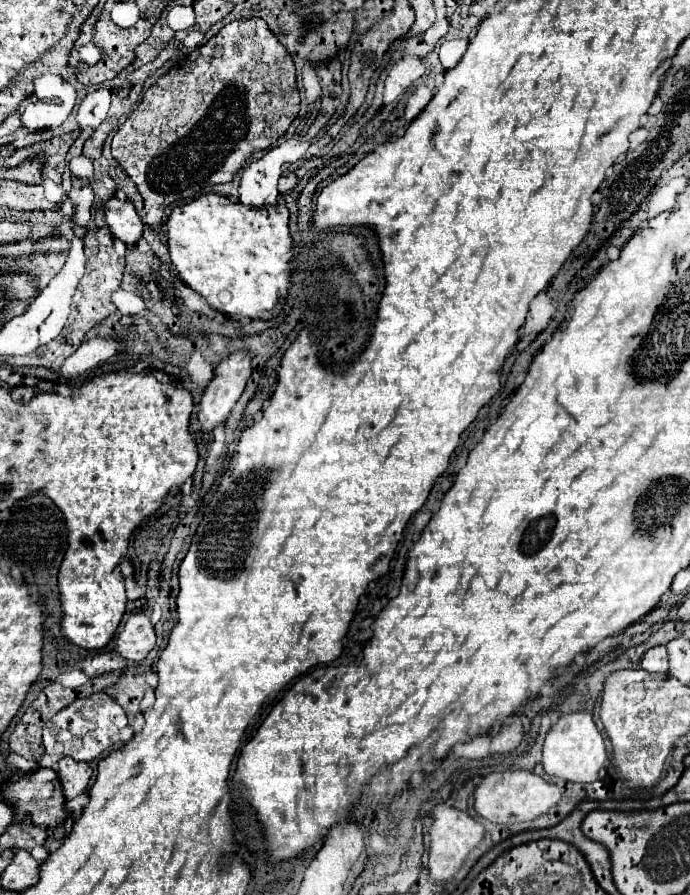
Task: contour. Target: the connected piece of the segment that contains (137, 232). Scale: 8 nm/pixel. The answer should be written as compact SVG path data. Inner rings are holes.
M119 198L107 200L105 202L105 220L109 224L111 234L123 240L127 246L137 244L145 228L131 200L119 200Z

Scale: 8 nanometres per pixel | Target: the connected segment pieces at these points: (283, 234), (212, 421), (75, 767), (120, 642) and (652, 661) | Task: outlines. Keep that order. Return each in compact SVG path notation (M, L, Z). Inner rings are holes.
M203 194L199 198L195 198L193 202L189 204L183 204L183 206L177 206L169 218L167 218L167 244L169 244L169 254L171 254L171 264L173 268L177 270L179 278L191 288L195 290L199 296L203 296L207 300L209 306L213 306L215 310L223 312L223 314L239 314L239 316L247 316L247 318L261 318L261 320L269 320L269 318L275 318L281 310L281 300L287 296L287 290L289 290L289 282L291 282L291 272L289 272L289 266L291 266L291 258L293 258L293 240L291 240L291 234L289 234L289 210L285 206L263 206L263 208L247 208L239 202L231 202L229 198L225 196L219 196L219 194Z
M247 350L233 352L217 364L215 376L199 402L199 426L203 432L211 432L217 424L227 420L251 372L251 354Z
M61 758L57 762L57 776L61 780L61 788L67 800L73 800L81 792L87 790L91 768L87 762L77 762L73 758Z
M145 614L131 616L115 640L115 652L131 662L143 660L155 646L155 632Z
M655 646L651 650L647 650L641 658L641 666L647 672L667 672L669 664L667 664L667 648L665 646Z

